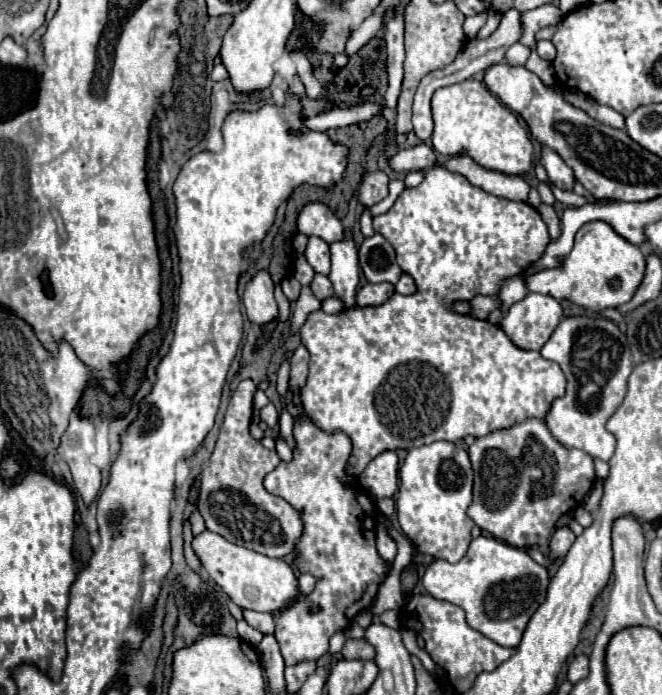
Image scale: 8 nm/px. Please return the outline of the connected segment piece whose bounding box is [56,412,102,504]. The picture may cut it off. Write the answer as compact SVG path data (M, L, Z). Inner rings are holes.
M78 412L72 414L66 432L60 438L56 452L62 454L70 472L74 476L74 486L84 498L84 502L94 502L100 490L100 468L94 464L96 440L94 440L94 422L84 418Z

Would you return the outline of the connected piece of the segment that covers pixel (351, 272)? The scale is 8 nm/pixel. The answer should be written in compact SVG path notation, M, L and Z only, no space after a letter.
M340 240L330 246L330 252L332 252L332 270L328 278L334 286L334 296L342 300L344 308L354 308L360 284L356 246L352 240Z

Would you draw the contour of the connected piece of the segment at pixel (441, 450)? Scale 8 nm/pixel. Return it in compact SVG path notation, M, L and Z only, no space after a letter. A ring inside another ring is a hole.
M444 440L412 448L398 474L400 488L396 512L406 538L424 554L448 562L460 560L468 550L472 540L470 530L474 526L466 514L466 508L472 502L472 466L468 452L458 444Z

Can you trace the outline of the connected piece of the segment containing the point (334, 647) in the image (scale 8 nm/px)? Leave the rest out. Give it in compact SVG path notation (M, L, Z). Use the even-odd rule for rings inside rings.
M338 630L332 638L329 640L329 652L330 654L334 654L336 658L340 658L340 648L344 646L344 630Z

